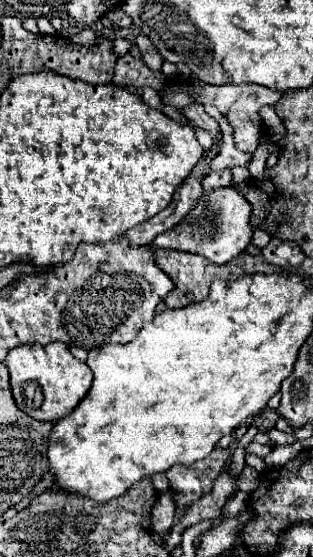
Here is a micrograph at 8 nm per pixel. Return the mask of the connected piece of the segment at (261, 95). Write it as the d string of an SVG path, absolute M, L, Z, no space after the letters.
M222 84L222 86L202 86L202 88L194 88L190 86L190 96L194 96L194 100L198 104L212 104L216 106L230 122L230 126L234 128L234 140L236 140L236 146L244 152L254 152L258 148L258 138L262 136L262 118L258 116L258 110L260 106L274 106L276 100L282 96L280 92L276 90L270 90L266 86L258 86L258 84Z

